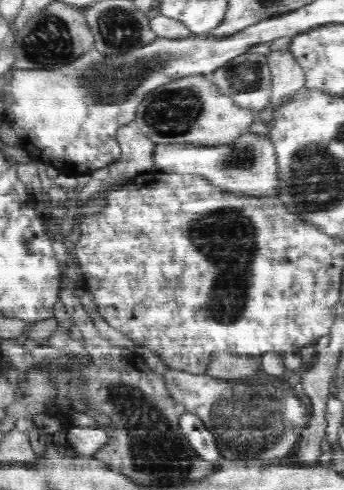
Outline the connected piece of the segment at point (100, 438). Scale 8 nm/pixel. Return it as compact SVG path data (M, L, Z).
M96 425L90 427L72 426L67 428L68 445L75 448L80 456L94 456L108 440L110 431Z

